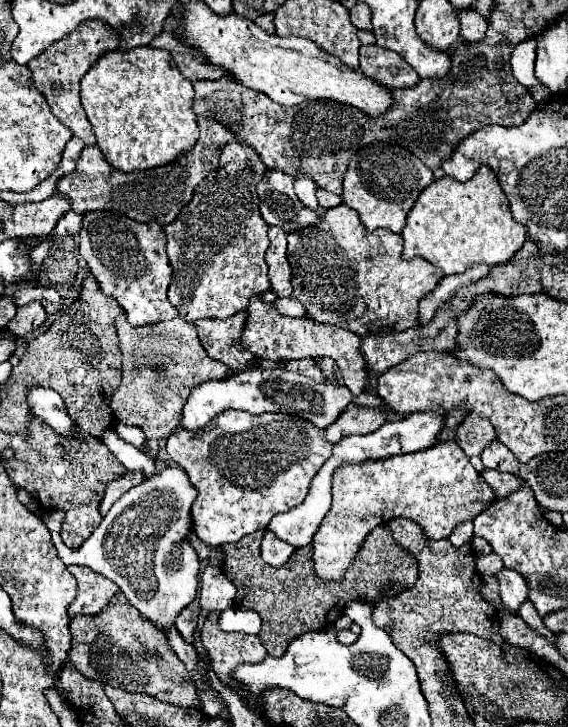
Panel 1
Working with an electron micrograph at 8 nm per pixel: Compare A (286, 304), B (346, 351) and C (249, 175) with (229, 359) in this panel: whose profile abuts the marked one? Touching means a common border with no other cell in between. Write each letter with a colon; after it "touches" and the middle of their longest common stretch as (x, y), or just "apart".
A: apart
B: touches (241, 336)
C: touches (220, 318)

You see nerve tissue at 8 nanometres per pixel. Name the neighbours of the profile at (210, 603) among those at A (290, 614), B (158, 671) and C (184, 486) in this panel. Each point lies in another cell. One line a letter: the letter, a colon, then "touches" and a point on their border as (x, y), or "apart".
A: touches (231, 581)
B: apart
C: touches (198, 579)

